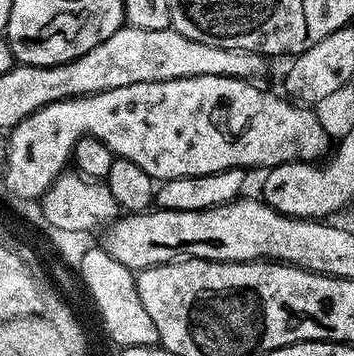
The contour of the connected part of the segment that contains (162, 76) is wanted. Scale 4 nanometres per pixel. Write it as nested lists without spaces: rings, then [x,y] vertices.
[[[124,26],[113,34],[113,38],[105,38],[107,43],[107,84],[111,84],[111,76],[119,76],[119,87],[129,86],[127,80],[137,82],[165,82],[173,78],[197,78],[198,76],[228,76],[238,80],[259,78],[266,70],[268,61],[260,52],[249,50],[233,50],[221,46],[205,46],[205,42],[193,42],[193,38],[185,38],[185,34],[169,27],[165,30],[141,30]]]

